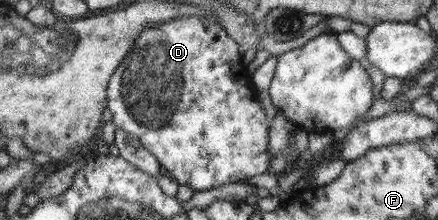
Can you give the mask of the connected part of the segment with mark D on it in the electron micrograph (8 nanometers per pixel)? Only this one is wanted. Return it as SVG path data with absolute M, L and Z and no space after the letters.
M188 16L176 17L158 25L152 25L142 31L136 43L132 45L130 53L124 57L122 63L116 68L110 78L107 87L107 107L112 112L112 121L116 129L122 129L130 136L136 137L144 149L149 151L158 163L162 165L164 174L168 175L178 184L187 184L196 191L210 190L222 184L230 182L243 182L245 178L251 178L256 174L262 174L268 171L271 158L267 154L269 148L269 128L271 122L268 121L264 108L259 100L255 98L254 84L251 75L247 72L247 66L244 64L243 52L233 38L224 30L224 28L215 21L210 21L208 17Z

